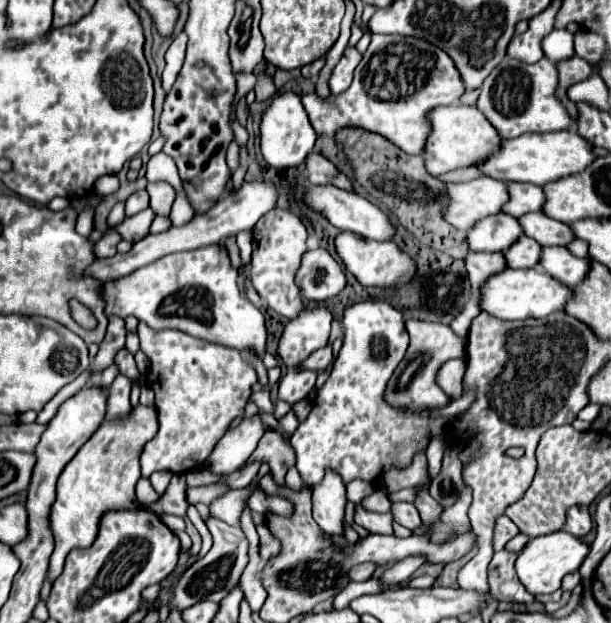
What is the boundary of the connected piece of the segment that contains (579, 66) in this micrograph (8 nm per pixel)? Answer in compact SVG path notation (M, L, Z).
M576 54L568 60L557 63L560 83L556 95L562 99L562 103L566 105L570 117L574 121L574 127L577 126L578 111L575 103L567 97L567 89L572 84L588 78L592 74L592 67L586 60L578 57Z

